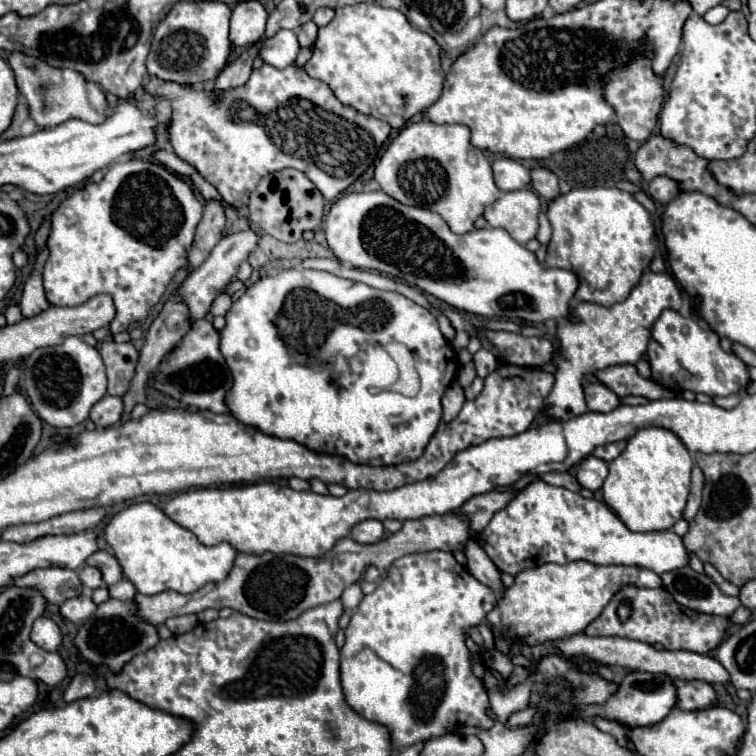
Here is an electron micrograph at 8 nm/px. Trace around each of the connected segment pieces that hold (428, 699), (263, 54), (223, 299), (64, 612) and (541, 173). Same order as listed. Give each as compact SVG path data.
M428 551L428 553L410 553L410 555L404 555L400 559L396 559L388 571L386 571L386 577L378 583L376 591L366 595L362 599L362 603L358 605L356 613L352 615L350 619L350 625L346 627L346 643L344 647L340 649L340 673L342 673L342 689L344 689L344 695L346 695L346 703L358 711L360 715L364 715L368 721L376 721L376 723L382 723L390 729L392 733L392 743L394 747L402 747L402 745L412 745L412 743L418 743L418 741L428 741L432 737L440 737L444 735L446 731L454 729L456 725L474 725L474 727L480 727L480 729L490 729L494 725L494 719L488 715L488 707L490 707L490 701L488 701L488 691L484 687L484 679L478 679L474 673L472 673L472 653L470 649L466 647L466 637L468 637L468 631L480 623L484 623L486 615L498 605L498 597L492 589L488 589L486 585L482 585L480 581L476 581L456 559L452 553L448 551Z
M278 31L274 37L258 41L260 59L276 69L284 69L292 65L296 61L298 51L300 45L294 31Z
M220 293L211 305L210 313L213 316L224 316L232 306L232 297L227 293Z
M88 593L72 597L60 605L60 615L72 623L80 623L80 621L88 619L94 611L96 611L96 605L92 603Z
M542 167L534 169L532 171L532 185L548 201L552 201L552 199L556 199L560 195L558 177L552 171L548 171L548 169L542 169Z

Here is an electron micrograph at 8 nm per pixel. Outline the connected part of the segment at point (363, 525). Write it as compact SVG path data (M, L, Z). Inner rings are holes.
M378 519L360 521L350 533L350 537L358 543L376 543L382 539L382 535L384 535L384 525Z

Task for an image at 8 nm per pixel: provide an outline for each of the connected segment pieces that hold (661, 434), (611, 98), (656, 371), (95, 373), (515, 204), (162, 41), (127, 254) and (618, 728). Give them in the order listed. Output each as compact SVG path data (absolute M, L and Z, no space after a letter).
M664 427L638 429L628 437L626 449L608 463L608 477L602 487L604 501L632 531L670 529L684 511L692 467L688 449L672 431Z
M636 53L634 61L620 71L612 71L610 79L606 81L606 101L616 109L618 125L626 133L626 137L644 143L652 129L656 127L658 113L664 103L664 89L662 89L662 77L656 77L650 69L650 59Z
M672 309L662 311L660 319L652 327L652 341L648 345L648 361L652 367L652 379L676 393L690 389L694 393L706 393L710 397L732 393L744 393L750 383L748 365L732 353L720 349L720 339L714 331L698 327L694 319L686 319Z
M66 337L60 345L36 349L24 363L24 387L34 411L52 427L70 429L88 419L94 403L106 395L106 371L98 349L80 337Z
M518 189L504 193L496 203L484 211L486 221L492 227L506 229L518 243L526 245L538 231L540 199L530 189Z
M180 1L172 7L168 17L156 27L150 55L146 59L148 75L154 75L162 81L174 81L180 85L194 85L214 79L228 61L230 39L228 39L228 21L230 7L216 1L198 1L186 3Z
M132 159L132 161L120 161L114 163L112 167L108 167L104 179L100 183L88 181L82 189L78 189L74 195L70 195L66 201L62 201L62 205L52 213L52 235L48 235L48 259L46 265L42 269L42 279L44 279L44 289L46 289L46 297L52 305L56 307L74 307L74 305L82 305L84 301L88 301L90 297L98 295L98 293L108 293L114 299L116 305L116 319L110 325L112 335L126 331L132 323L142 321L148 311L162 299L162 295L166 293L166 287L170 285L170 281L174 279L176 271L188 265L188 249L192 247L194 241L194 233L196 233L196 225L202 217L202 201L196 197L192 185L188 181L184 181L182 177L174 175L172 171L168 171L164 165L160 163L152 163L152 161L142 161L142 159Z
M593 717L592 723L596 725L601 731L612 735L619 745L626 747L628 742L626 739L626 730L624 727L614 721L608 721L602 717Z

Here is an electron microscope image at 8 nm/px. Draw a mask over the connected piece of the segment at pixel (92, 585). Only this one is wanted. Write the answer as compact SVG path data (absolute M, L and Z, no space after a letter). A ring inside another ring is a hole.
M86 565L86 567L82 567L82 569L78 571L78 575L80 575L82 585L88 587L88 589L98 589L98 587L104 585L102 573L100 573L100 569L96 569L96 567L88 567L88 565Z

